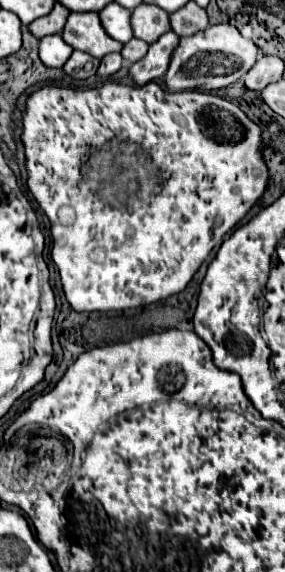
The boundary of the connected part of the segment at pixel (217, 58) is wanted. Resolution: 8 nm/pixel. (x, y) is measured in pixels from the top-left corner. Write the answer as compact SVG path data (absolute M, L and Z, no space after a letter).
M216 24L208 26L206 30L180 38L176 50L172 52L170 66L164 74L166 88L170 92L184 92L184 90L218 90L226 88L228 84L240 80L246 76L246 72L254 66L258 60L260 50L252 40L242 38L242 34L232 24Z

